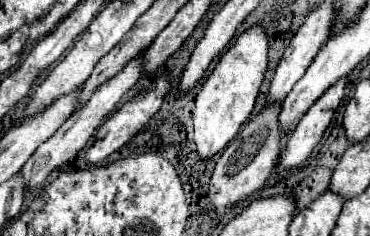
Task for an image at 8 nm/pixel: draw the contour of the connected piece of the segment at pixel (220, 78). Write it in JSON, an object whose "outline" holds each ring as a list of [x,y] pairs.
{"outline":[[[263,24],[247,28],[235,40],[235,46],[231,46],[221,56],[213,74],[203,82],[201,90],[197,92],[193,122],[195,122],[197,152],[203,160],[223,150],[227,142],[237,136],[239,128],[251,118],[255,100],[259,96],[259,86],[267,72],[267,52],[269,52],[269,36]]]}

